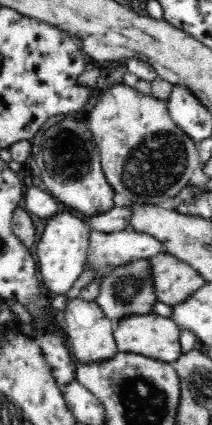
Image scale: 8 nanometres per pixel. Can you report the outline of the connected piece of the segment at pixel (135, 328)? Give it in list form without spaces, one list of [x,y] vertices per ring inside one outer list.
[[[136,314],[121,317],[113,331],[119,352],[137,353],[173,363],[181,355],[180,328],[158,314]]]

